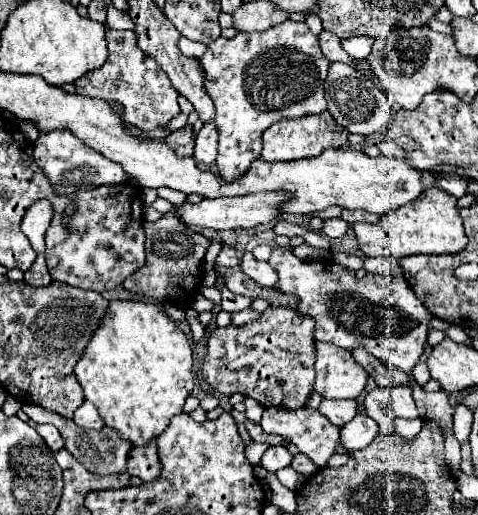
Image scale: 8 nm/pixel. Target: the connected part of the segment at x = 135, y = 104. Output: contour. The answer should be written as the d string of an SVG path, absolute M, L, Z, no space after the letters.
M106 31L106 43L108 43L108 59L106 63L96 69L88 71L84 77L74 81L78 95L84 97L96 97L106 101L118 101L124 105L124 121L132 123L140 131L152 131L156 127L164 127L172 117L180 113L178 107L178 93L168 81L168 75L164 69L160 71L160 65L156 65L154 57L148 57L142 53L136 41L134 31Z

